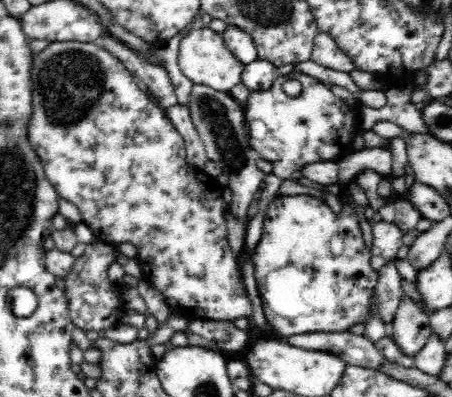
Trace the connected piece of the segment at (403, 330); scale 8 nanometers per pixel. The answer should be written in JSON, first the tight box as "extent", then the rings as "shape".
{"extent":[389,295,432,356],"shape":[[[404,295],[389,329],[391,338],[399,344],[403,352],[414,356],[427,344],[432,332],[426,312],[409,296]]]}

